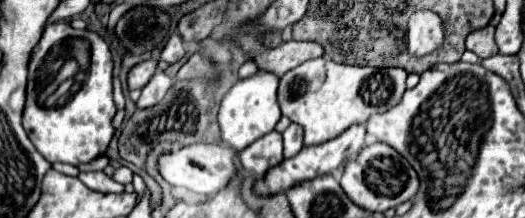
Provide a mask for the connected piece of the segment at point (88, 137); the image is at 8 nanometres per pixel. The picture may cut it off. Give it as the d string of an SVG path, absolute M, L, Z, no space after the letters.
M54 22L44 30L40 42L32 50L28 110L24 110L22 126L36 150L48 162L66 162L78 166L106 152L114 136L114 128L110 122L116 114L116 106L112 100L112 66L114 64L109 45L96 32L74 30L68 22Z

